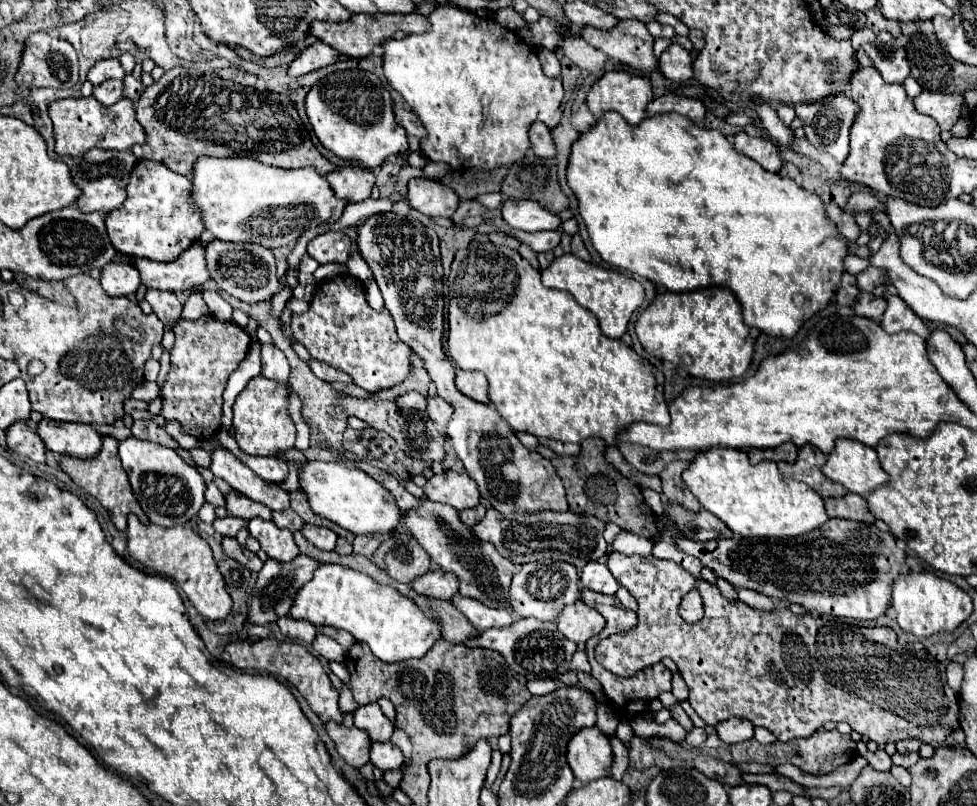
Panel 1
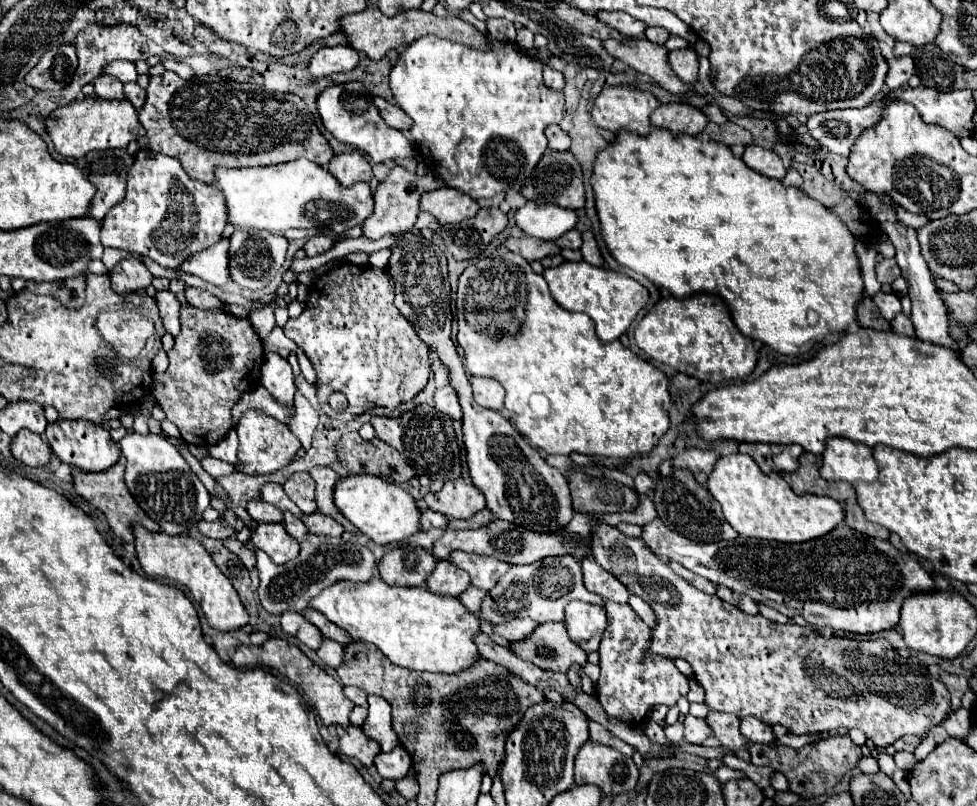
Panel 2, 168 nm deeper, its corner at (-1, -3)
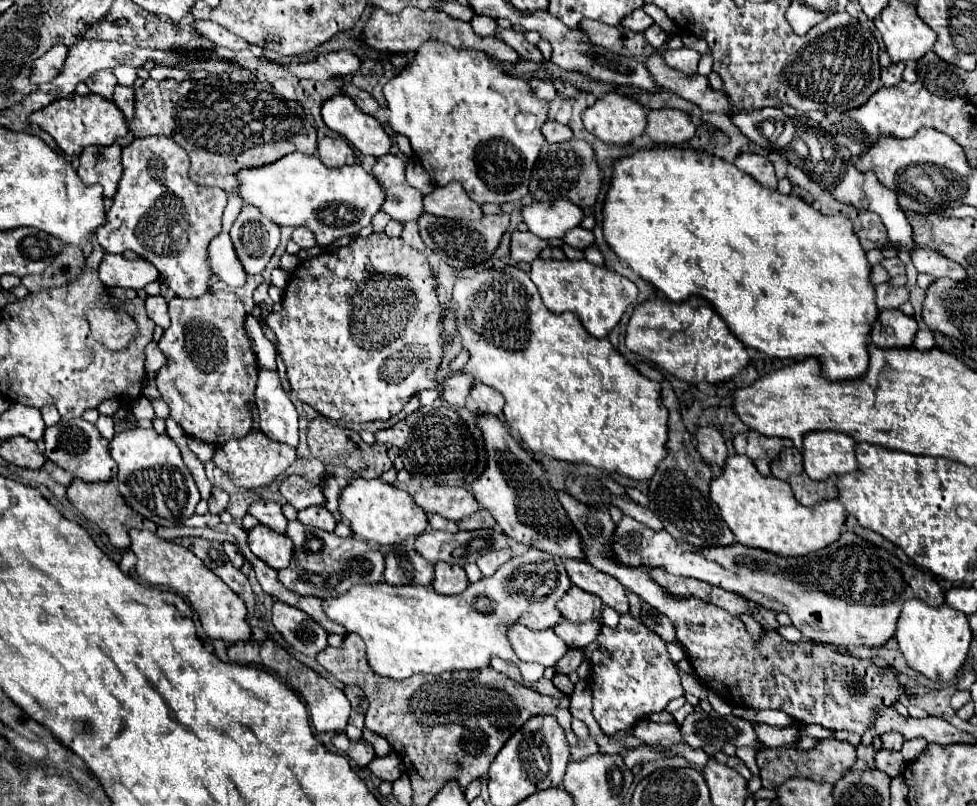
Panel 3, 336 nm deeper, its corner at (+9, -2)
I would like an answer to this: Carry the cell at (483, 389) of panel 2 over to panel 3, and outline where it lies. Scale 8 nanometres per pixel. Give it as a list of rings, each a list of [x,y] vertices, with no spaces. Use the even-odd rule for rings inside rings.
[[[477,382],[471,390],[471,398],[479,404],[479,410],[483,414],[493,414],[493,416],[499,416],[503,414],[503,404],[505,404],[505,398],[501,396],[501,392]]]

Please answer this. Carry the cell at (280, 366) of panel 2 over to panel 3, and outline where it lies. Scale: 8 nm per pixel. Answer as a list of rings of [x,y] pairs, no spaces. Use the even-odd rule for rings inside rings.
[[[261,370],[257,380],[257,410],[259,410],[259,424],[261,432],[275,440],[289,446],[297,446],[297,410],[291,404],[287,392],[281,388],[277,372]]]

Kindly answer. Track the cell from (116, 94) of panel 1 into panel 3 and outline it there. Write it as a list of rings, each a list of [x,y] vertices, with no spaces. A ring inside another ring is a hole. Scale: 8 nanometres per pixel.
[[[105,70],[105,72],[95,72],[93,76],[89,76],[89,80],[87,80],[85,84],[89,86],[89,90],[91,90],[93,94],[99,94],[99,96],[111,100],[113,88],[117,86],[117,78],[113,76],[113,72]]]

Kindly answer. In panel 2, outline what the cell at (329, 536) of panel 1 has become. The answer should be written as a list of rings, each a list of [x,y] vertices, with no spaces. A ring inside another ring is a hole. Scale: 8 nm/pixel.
[[[311,513],[311,515],[303,515],[301,521],[305,523],[305,527],[315,533],[315,535],[325,535],[325,537],[341,537],[343,533],[343,527],[333,521],[331,517],[327,515],[321,515],[321,513]]]

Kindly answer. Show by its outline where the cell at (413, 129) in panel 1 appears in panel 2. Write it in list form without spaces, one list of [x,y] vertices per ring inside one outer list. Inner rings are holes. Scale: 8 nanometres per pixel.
[[[375,97],[375,105],[377,105],[381,117],[385,119],[385,123],[387,123],[389,127],[399,129],[399,131],[411,129],[411,117],[407,117],[407,113],[403,113],[403,109],[399,109],[397,105],[387,103],[387,101],[381,99],[381,97]]]

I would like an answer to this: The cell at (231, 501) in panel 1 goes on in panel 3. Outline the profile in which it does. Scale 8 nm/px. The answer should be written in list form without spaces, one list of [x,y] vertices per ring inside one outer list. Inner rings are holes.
[[[257,500],[251,504],[249,508],[249,514],[255,516],[261,524],[269,526],[271,530],[279,532],[279,534],[285,534],[285,528],[287,528],[287,518],[281,510],[281,504],[273,502],[273,500]]]

